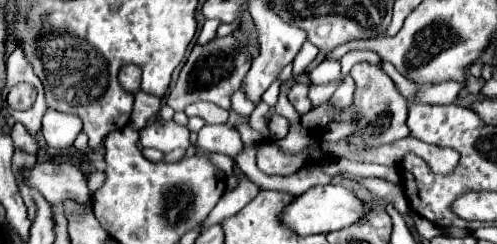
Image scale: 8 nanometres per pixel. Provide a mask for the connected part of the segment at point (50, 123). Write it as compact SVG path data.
M47 109L45 117L43 117L41 133L43 133L49 147L67 149L73 145L73 141L81 133L81 129L83 129L83 125L81 125L79 117Z

